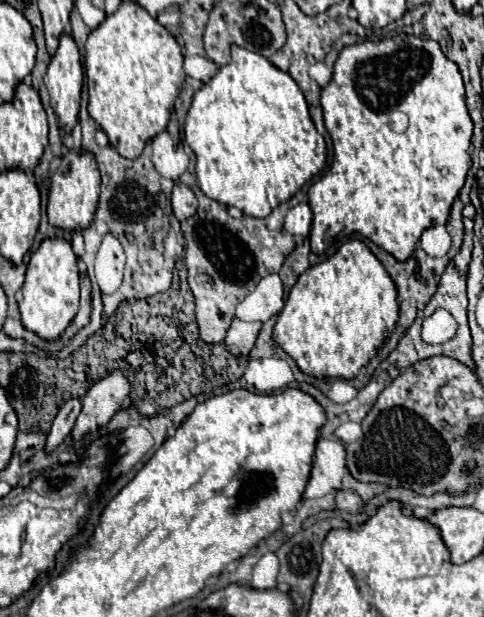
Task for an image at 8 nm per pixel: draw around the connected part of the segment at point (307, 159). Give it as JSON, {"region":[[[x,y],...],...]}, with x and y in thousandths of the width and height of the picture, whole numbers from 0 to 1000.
{"region":[[[479,76],[479,99],[401,154],[380,216],[405,251],[409,303],[459,332],[483,332],[512,352],[554,352],[562,339],[595,326],[640,287],[674,271],[674,241],[661,241],[661,219],[640,193],[632,160],[612,131],[566,109],[541,89]]]}

